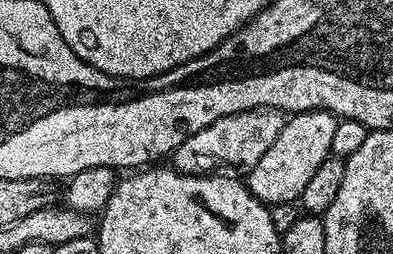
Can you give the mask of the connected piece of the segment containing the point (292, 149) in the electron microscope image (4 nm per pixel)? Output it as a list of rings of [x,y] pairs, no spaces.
[[[316,109],[306,113],[294,113],[288,118],[279,131],[279,139],[271,143],[271,148],[255,163],[247,175],[247,184],[251,195],[255,195],[267,206],[296,202],[303,195],[303,187],[315,176],[323,159],[331,156],[331,139],[335,136],[338,118],[326,109]]]

